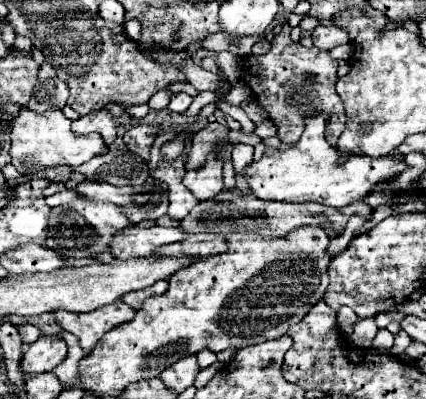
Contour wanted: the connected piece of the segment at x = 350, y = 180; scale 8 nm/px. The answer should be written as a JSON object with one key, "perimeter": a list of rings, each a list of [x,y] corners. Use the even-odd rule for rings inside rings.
{"perimeter":[[[308,111],[305,114],[305,132],[297,144],[281,144],[279,148],[267,146],[263,158],[251,162],[245,168],[245,178],[257,198],[275,202],[319,202],[325,206],[341,208],[363,200],[375,184],[389,180],[405,170],[405,162],[397,156],[351,156],[343,162],[343,166],[337,164],[339,152],[327,144],[325,137],[328,119],[329,114],[325,111]]]}

